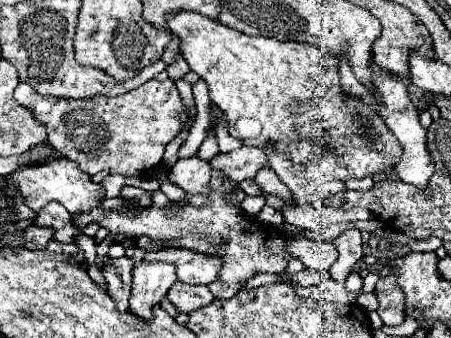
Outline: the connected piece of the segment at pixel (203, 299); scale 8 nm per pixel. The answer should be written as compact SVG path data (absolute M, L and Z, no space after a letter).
M176 281L168 291L168 301L180 311L180 313L192 313L196 309L202 309L214 301L214 295L204 285L186 285Z

